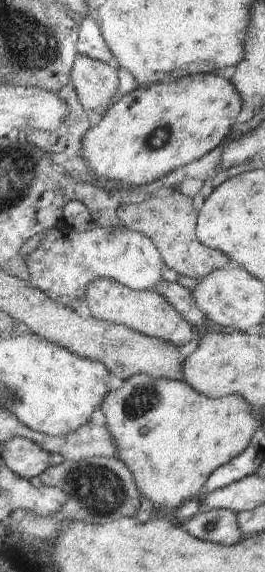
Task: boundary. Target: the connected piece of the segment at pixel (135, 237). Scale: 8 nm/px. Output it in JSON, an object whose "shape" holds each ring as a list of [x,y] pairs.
{"shape":[[[94,224],[92,231],[80,233],[72,230],[64,235],[60,229],[50,229],[46,233],[44,241],[28,257],[28,267],[32,273],[32,285],[41,289],[48,297],[57,301],[62,307],[74,309],[78,311],[82,317],[90,315],[88,305],[88,287],[92,285],[92,281],[96,279],[115,279],[138,291],[154,290],[164,280],[164,269],[166,269],[166,261],[159,247],[150,237],[146,237],[143,233],[130,229],[128,226],[120,227],[120,229],[108,229],[98,224]]]}

